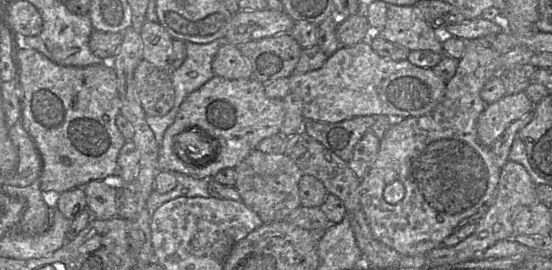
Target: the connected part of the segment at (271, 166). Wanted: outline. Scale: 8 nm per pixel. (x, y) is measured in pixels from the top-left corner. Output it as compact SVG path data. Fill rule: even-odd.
M253 150L235 168L236 180L234 187L242 201L254 211L263 223L284 220L286 216L300 205L299 181L303 174L295 162L284 154L268 154Z

